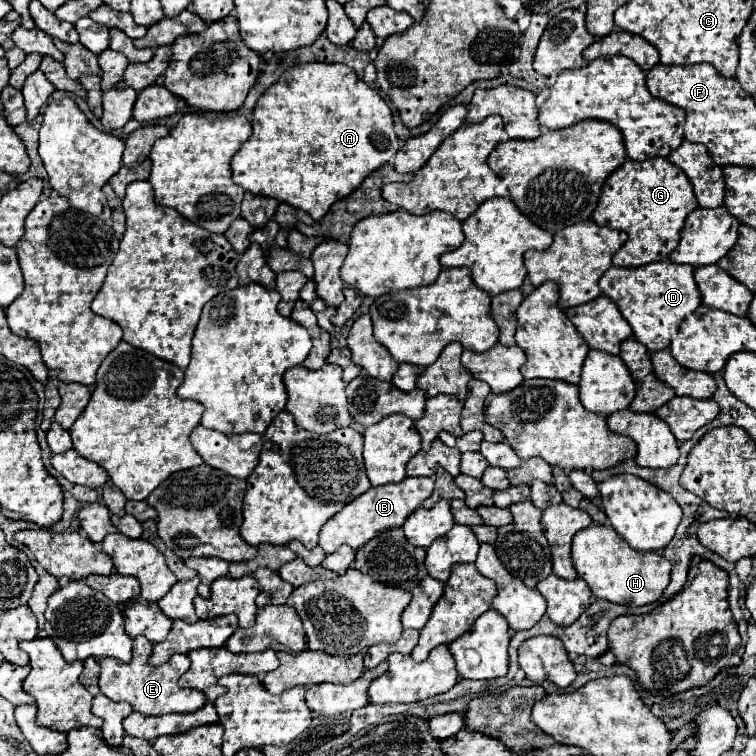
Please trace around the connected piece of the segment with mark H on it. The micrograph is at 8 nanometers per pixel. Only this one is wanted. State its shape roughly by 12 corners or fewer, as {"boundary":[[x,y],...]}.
{"boundary":[[611,525],[573,537],[573,565],[591,593],[647,605],[671,563],[635,551]]}

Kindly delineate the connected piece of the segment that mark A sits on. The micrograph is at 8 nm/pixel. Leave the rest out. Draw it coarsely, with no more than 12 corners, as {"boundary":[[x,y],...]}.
{"boundary":[[347,65],[287,69],[233,181],[315,221],[399,151]]}

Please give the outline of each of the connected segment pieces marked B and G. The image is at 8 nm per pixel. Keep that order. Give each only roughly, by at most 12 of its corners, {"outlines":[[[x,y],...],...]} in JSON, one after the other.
{"outlines":[[[433,477],[371,487],[321,527],[325,553],[401,527]],[[667,159],[627,161],[593,219],[629,235],[615,267],[663,261],[697,209]]]}

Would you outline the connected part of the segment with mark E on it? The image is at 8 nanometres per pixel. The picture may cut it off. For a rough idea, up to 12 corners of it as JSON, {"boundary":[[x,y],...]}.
{"boundary":[[151,641],[129,663],[101,659],[99,689],[143,715],[191,713],[207,699],[181,689],[187,655],[151,667]]}

